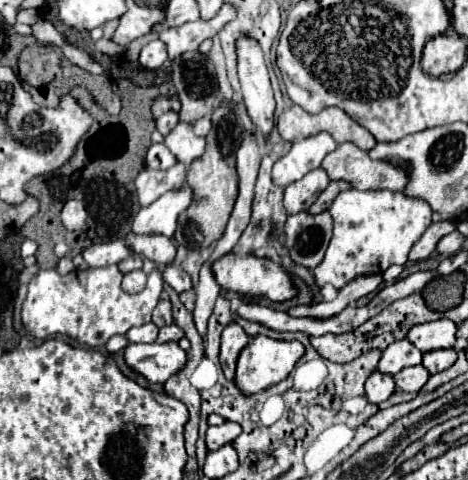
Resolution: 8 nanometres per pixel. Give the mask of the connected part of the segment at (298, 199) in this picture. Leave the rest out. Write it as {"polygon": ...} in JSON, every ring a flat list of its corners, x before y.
{"polygon":[[323,168,311,170,301,180,289,184,285,188,285,198,283,198,283,206,285,206,287,214,297,214,301,210,309,210,309,206,327,188,327,184,329,184,329,176]]}

